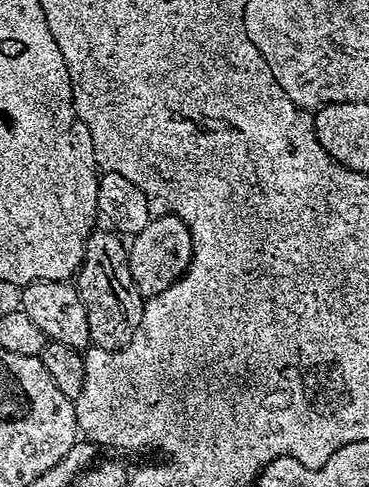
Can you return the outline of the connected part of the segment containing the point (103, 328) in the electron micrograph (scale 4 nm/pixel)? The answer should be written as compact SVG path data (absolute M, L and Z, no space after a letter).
M93 229L86 244L84 259L74 279L74 285L82 304L86 308L86 321L90 324L90 343L103 350L124 350L126 344L135 338L138 324L142 324L142 312L144 311L145 299L136 290L134 280L130 276L130 264L128 263L128 246L121 235L111 229Z

